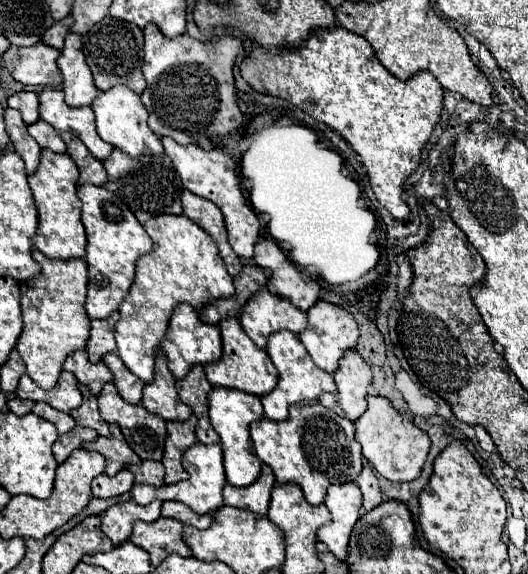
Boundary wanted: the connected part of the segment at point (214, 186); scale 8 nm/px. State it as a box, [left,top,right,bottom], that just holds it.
[162,139,260,259]

